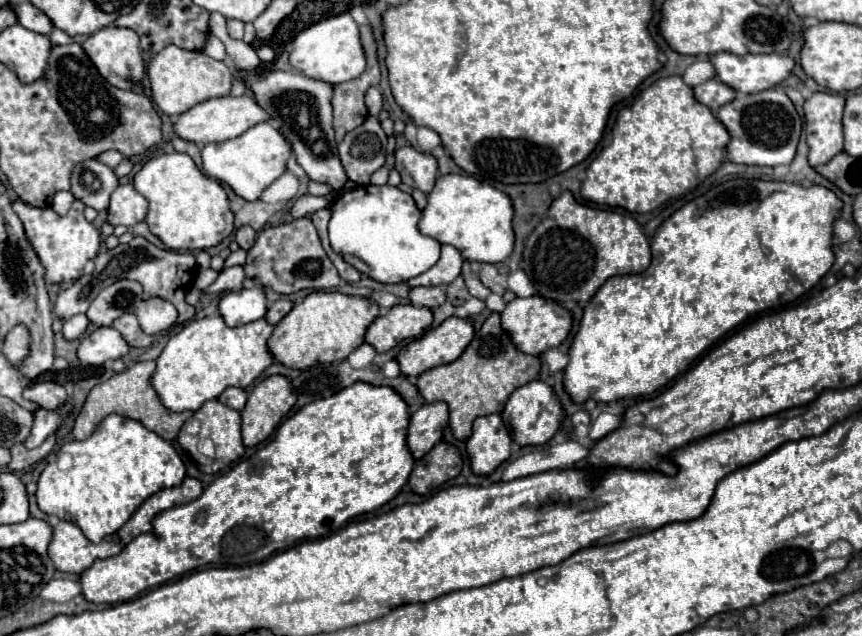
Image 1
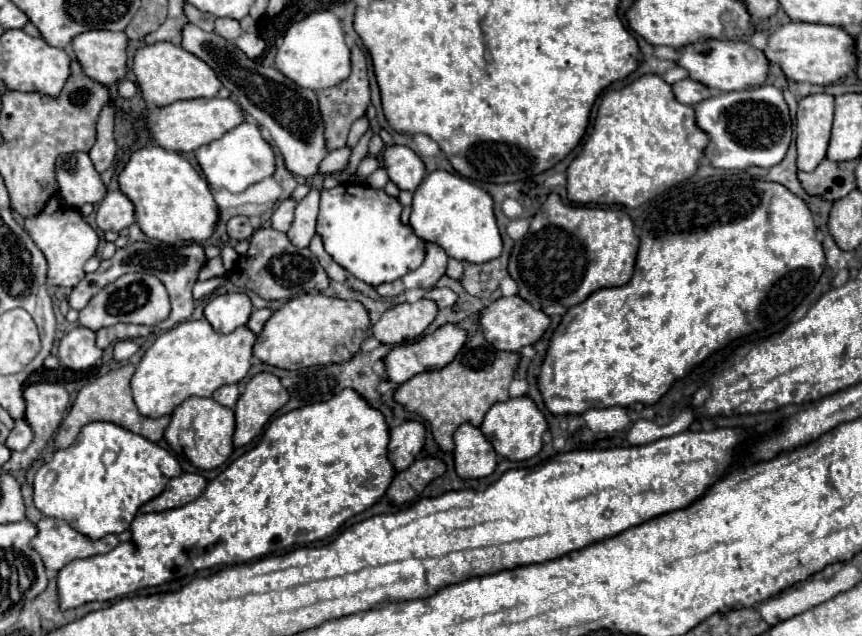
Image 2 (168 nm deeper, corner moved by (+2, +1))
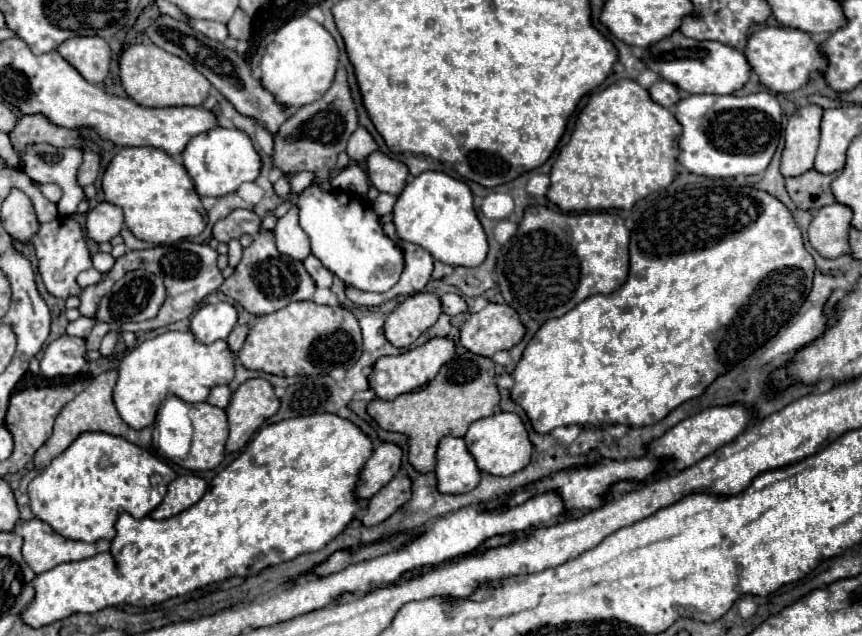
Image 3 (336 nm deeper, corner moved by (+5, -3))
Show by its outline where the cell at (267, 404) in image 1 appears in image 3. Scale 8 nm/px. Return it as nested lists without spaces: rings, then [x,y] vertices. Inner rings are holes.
[[[264,378],[246,380],[234,394],[226,408],[230,422],[230,436],[226,442],[228,452],[242,450],[254,432],[278,412],[280,400],[274,394],[274,388]]]

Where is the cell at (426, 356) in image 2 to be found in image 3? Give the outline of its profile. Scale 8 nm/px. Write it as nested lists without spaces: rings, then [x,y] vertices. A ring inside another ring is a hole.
[[[430,338],[426,344],[414,348],[414,350],[408,350],[404,354],[398,354],[398,356],[382,356],[376,364],[374,364],[374,370],[370,374],[370,388],[376,392],[378,398],[382,400],[392,400],[404,392],[414,392],[416,388],[424,386],[426,382],[430,382],[438,370],[452,360],[456,352],[456,346],[454,346],[454,340],[450,338]]]

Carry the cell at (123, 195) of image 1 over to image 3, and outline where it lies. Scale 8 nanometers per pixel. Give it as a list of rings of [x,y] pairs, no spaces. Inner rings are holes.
[[[100,202],[94,210],[88,212],[86,230],[94,242],[110,242],[116,234],[120,234],[124,226],[122,208],[110,202]]]

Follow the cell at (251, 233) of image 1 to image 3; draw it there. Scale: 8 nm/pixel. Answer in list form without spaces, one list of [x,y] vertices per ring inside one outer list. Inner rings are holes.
[[[234,210],[230,212],[226,218],[218,220],[214,230],[212,230],[212,236],[218,240],[218,242],[230,242],[234,238],[240,238],[242,234],[258,234],[260,232],[260,218],[250,212],[250,210]]]

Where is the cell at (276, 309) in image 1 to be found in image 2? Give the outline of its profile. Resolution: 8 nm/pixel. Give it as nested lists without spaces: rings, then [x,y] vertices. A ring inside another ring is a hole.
[[[263,308],[263,310],[253,310],[251,316],[249,316],[249,322],[247,322],[247,328],[253,332],[253,334],[259,334],[263,324],[267,322],[267,318],[271,316],[273,312],[269,308]]]

